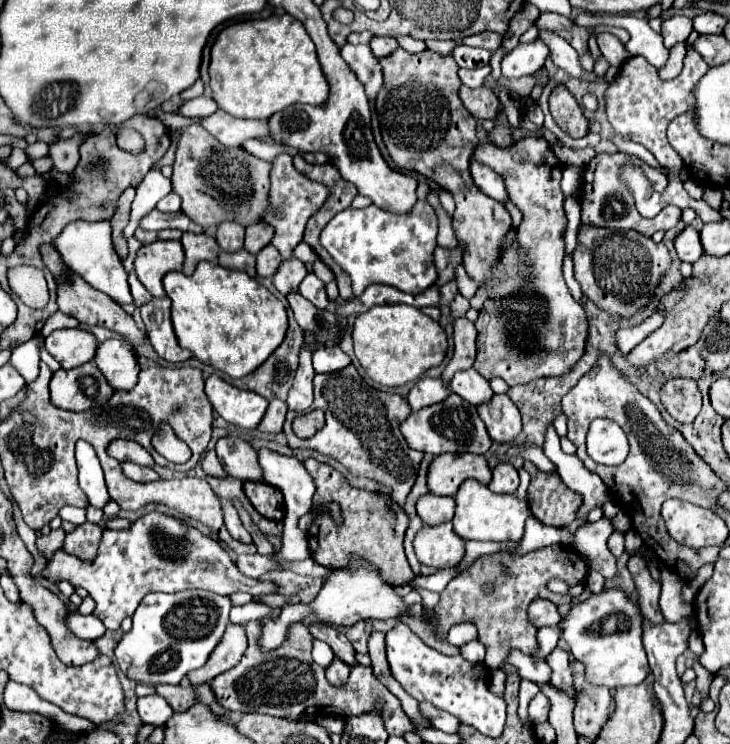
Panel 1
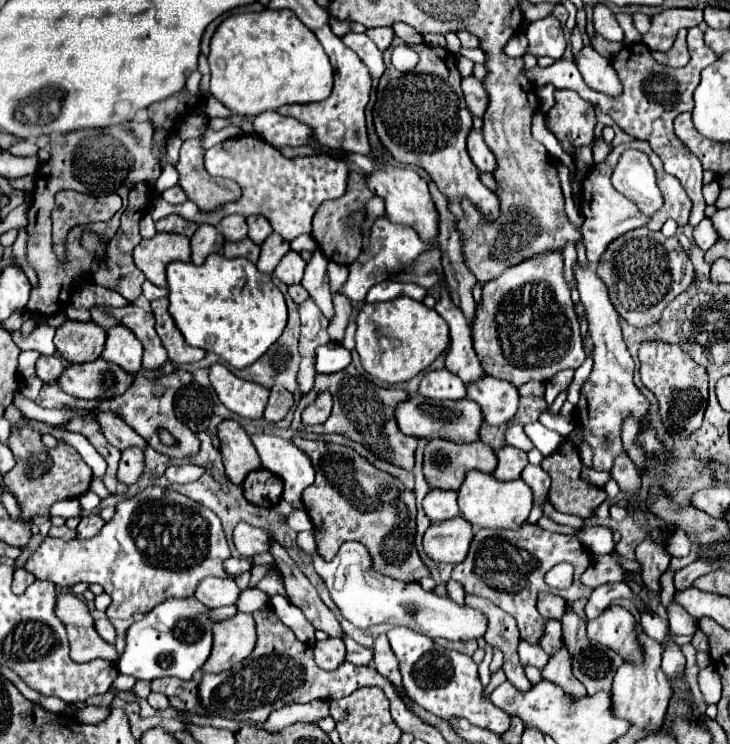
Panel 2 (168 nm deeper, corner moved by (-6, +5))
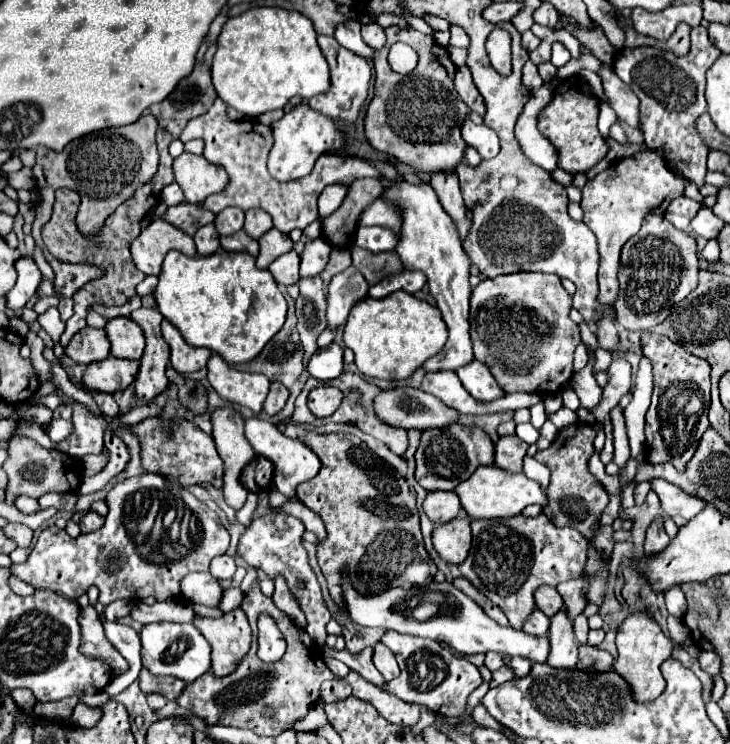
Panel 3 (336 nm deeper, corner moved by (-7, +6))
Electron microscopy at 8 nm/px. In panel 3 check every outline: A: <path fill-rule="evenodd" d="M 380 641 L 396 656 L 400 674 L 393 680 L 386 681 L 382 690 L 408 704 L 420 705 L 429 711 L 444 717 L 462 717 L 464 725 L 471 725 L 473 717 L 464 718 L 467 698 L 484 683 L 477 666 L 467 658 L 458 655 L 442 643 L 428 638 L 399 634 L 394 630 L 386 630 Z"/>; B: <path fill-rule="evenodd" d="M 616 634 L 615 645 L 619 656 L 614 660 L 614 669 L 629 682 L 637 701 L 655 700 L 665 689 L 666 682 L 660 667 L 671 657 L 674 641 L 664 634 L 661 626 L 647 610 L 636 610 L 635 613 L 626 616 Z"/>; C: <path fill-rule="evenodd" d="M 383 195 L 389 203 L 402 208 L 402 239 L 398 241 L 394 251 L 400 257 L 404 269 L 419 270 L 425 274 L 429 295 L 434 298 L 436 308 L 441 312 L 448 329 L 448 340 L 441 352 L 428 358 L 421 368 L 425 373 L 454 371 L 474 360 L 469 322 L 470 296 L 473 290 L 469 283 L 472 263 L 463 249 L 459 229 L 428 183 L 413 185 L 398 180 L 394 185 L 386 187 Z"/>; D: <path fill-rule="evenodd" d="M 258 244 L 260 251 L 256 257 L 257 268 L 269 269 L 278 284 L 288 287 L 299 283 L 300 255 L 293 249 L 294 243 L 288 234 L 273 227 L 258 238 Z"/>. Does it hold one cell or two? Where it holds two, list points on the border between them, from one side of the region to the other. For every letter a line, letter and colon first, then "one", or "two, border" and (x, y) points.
A: one
B: one
C: one
D: two, border (293, 250), (290, 249), (279, 255), (268, 268)

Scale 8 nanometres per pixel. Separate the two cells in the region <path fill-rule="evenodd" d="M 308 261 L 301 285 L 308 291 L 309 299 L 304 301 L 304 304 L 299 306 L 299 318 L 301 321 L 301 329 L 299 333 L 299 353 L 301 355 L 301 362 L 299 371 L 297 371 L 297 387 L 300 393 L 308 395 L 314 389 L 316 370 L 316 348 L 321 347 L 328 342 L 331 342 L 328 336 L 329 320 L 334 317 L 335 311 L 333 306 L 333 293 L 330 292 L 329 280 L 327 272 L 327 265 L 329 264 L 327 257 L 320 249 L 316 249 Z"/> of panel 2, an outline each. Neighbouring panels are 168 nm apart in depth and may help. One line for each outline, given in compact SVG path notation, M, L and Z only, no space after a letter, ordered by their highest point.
M316 249L308 261L301 285L308 291L309 298L314 300L316 306L319 307L328 320L334 317L335 311L333 306L333 293L330 292L327 265L329 264L327 257L320 249Z
M312 298L299 306L301 329L299 333L299 353L301 362L297 371L297 387L300 393L308 395L314 389L316 370L316 348L331 342L328 336L329 320L320 312Z

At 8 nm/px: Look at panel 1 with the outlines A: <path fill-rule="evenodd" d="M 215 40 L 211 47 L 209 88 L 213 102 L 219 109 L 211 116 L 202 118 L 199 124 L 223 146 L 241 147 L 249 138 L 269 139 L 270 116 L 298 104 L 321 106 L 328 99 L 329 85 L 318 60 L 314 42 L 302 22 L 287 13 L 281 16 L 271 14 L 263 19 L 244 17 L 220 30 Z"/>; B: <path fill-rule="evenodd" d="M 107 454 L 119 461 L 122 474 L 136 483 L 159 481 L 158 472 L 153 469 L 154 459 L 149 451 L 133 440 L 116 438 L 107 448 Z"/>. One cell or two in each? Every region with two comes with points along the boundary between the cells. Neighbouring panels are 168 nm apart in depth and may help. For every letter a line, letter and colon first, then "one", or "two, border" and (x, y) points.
A: two, border (219, 109), (223, 109), (233, 117), (268, 119)
B: two, border (119, 461), (129, 459), (142, 466), (152, 467)

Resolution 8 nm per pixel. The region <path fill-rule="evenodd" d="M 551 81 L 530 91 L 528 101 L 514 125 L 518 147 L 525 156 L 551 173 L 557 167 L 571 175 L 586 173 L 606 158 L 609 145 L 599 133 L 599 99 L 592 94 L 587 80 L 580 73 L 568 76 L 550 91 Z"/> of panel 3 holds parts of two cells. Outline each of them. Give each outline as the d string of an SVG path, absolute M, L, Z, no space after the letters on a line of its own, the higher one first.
M580 73L559 82L551 93L552 100L537 115L537 127L557 150L559 168L571 175L586 173L609 152L606 139L597 129L600 101L592 94L589 83Z
M544 81L541 87L530 91L528 101L514 125L514 135L518 147L525 156L551 173L558 167L558 154L555 147L537 127L537 115L552 100L551 81Z

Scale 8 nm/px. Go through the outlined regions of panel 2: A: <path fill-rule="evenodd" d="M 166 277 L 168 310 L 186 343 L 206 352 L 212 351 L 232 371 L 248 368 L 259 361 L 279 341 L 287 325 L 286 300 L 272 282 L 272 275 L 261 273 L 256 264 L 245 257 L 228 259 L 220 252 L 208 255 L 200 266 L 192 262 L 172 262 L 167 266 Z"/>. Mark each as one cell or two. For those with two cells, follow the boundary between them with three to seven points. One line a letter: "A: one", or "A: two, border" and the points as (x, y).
A: one

